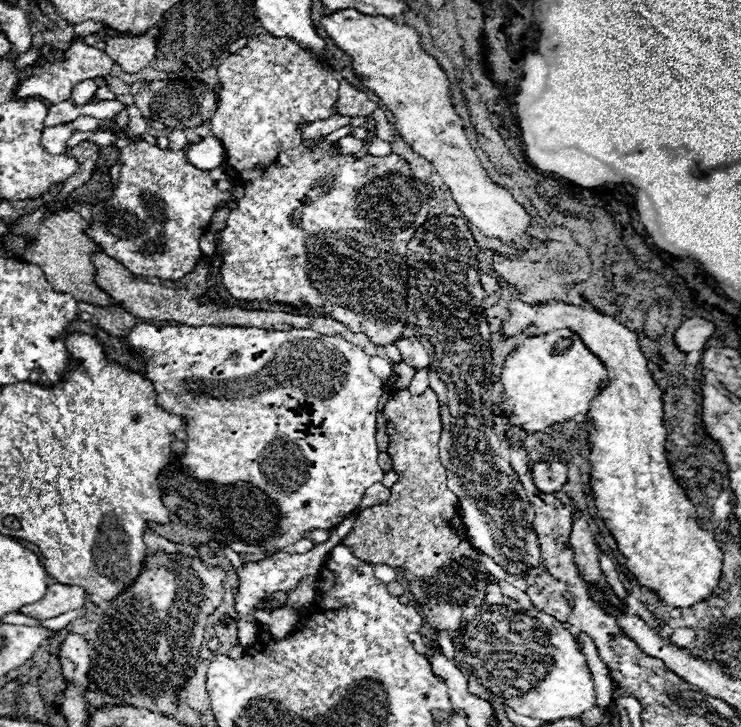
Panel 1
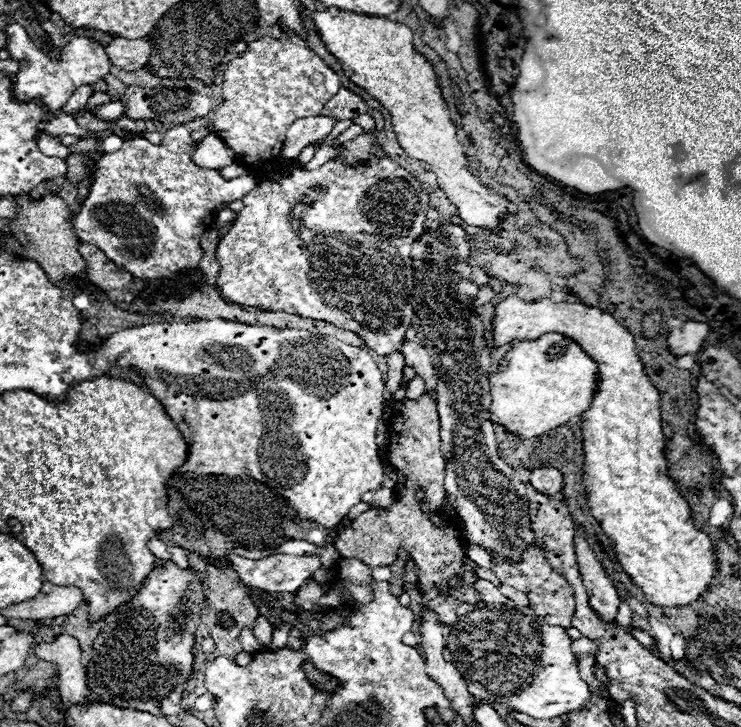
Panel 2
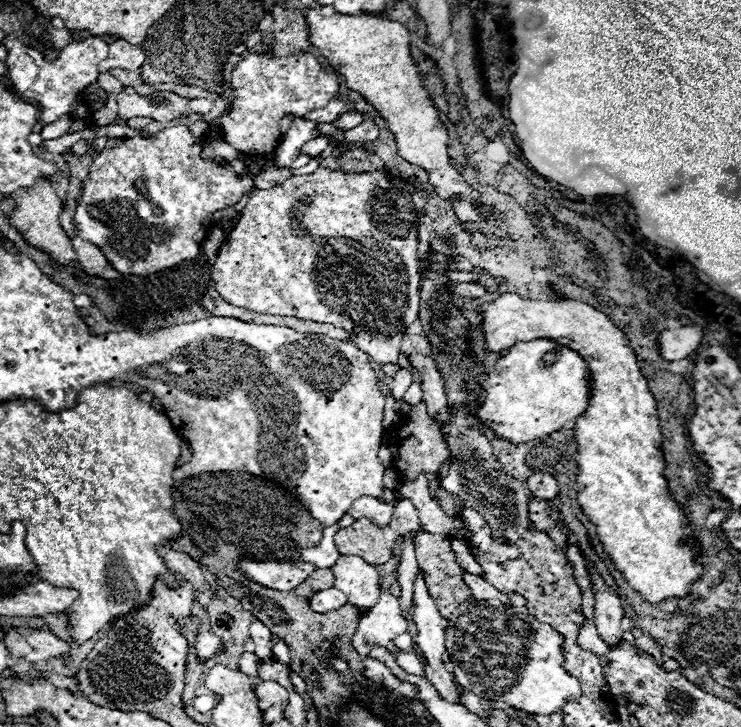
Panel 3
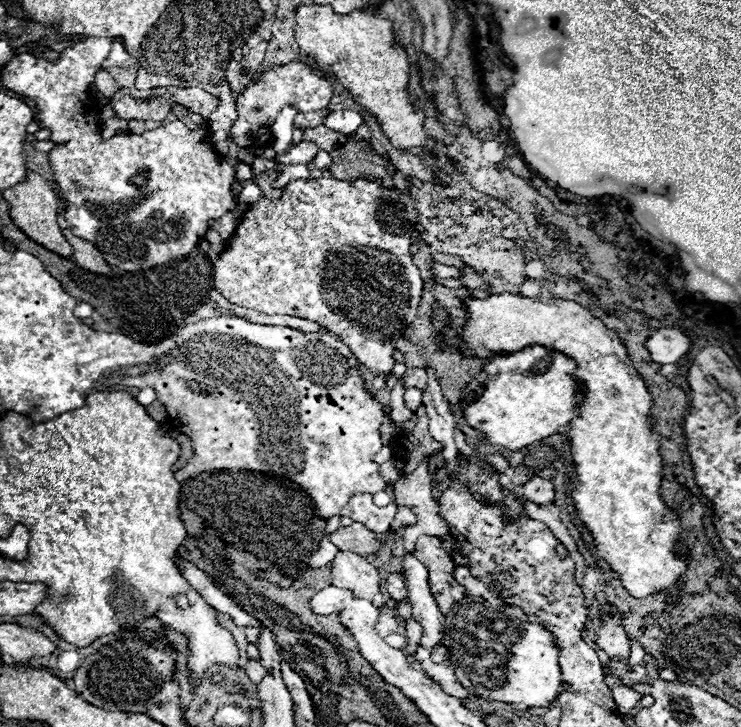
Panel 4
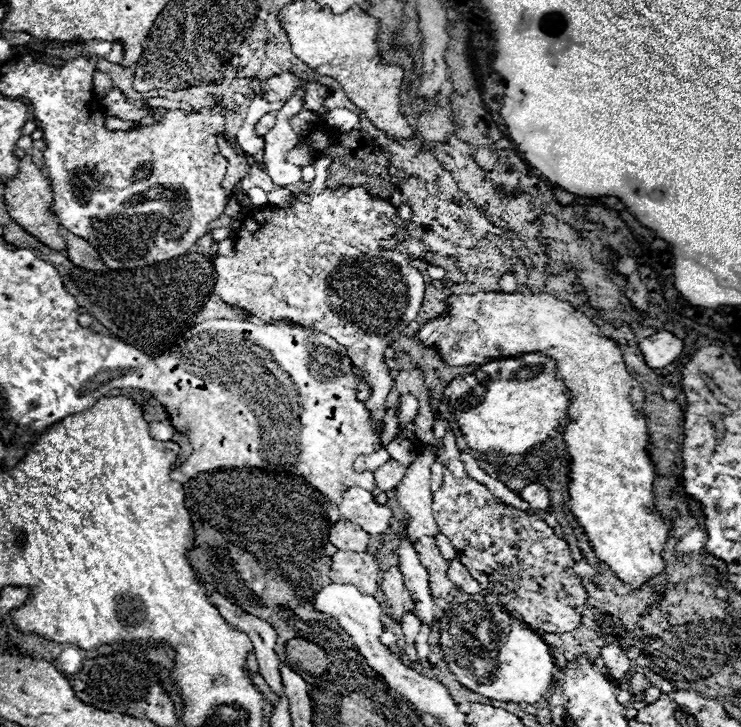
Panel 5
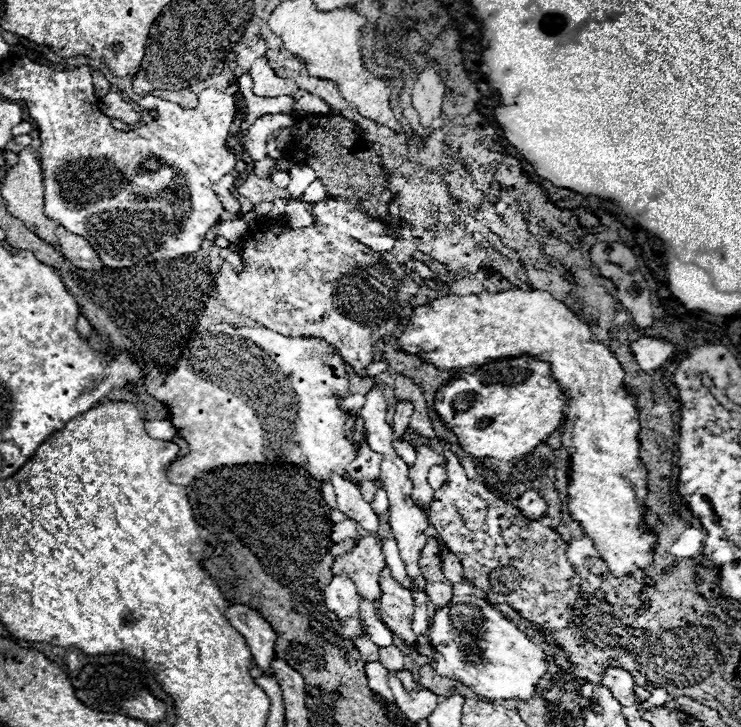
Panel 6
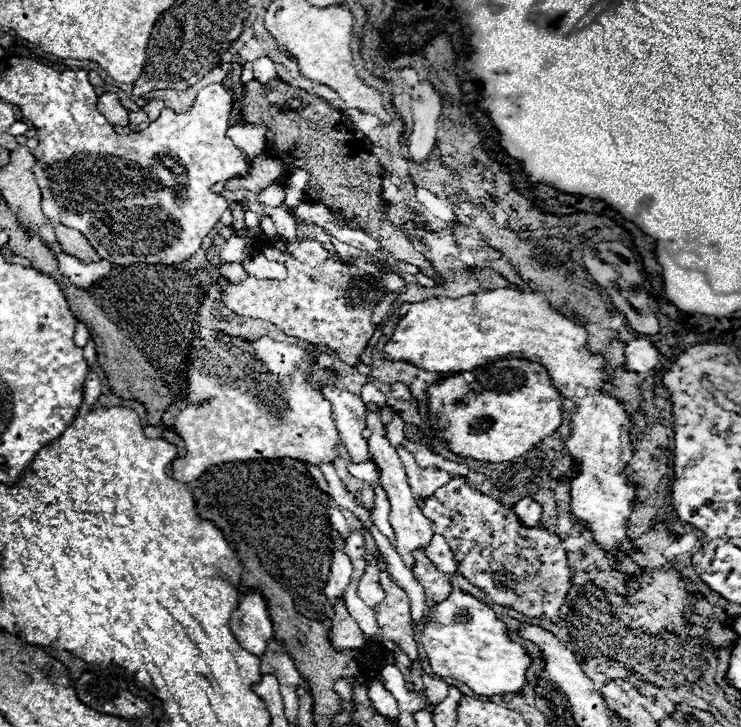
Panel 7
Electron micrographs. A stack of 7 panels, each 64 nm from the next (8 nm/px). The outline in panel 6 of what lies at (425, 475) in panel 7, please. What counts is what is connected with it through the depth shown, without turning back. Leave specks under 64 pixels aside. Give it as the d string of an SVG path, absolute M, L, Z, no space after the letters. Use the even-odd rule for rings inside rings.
M406 440L394 442L394 450L396 450L396 454L406 462L406 466L412 466L412 464L414 464L414 448L412 448ZM440 465L432 466L429 470L427 480L432 489L439 489L444 484L444 480L446 480L446 468L442 468Z

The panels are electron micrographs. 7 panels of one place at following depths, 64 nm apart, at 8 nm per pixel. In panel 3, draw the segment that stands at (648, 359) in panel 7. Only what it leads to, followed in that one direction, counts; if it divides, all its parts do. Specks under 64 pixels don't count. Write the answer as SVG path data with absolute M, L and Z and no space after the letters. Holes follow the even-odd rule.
M684 326L678 330L664 330L658 336L660 356L668 362L682 360L692 354L702 340L702 330L696 326Z

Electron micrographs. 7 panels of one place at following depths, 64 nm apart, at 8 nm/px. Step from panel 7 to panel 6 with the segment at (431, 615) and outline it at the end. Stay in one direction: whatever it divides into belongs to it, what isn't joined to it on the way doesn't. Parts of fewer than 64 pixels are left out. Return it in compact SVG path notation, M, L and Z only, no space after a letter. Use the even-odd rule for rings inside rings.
M454 594L448 606L442 606L434 612L426 636L434 650L432 666L436 674L454 678L478 696L490 700L532 698L536 682L548 668L542 648L480 596Z

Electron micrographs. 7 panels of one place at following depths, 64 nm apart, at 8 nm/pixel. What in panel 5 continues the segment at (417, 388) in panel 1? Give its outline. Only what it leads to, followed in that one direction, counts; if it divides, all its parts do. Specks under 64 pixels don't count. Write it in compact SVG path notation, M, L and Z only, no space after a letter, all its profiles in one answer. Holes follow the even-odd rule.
M412 394L402 396L398 400L398 426L406 426L408 422L412 422L412 418L416 416L416 410L418 410L418 400Z

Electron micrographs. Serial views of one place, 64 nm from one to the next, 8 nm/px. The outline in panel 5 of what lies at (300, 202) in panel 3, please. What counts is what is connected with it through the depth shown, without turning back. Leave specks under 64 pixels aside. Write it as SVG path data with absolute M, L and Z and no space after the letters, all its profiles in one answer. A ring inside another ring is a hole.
M364 188L324 190L318 196L300 192L292 208L270 206L264 210L254 210L236 234L236 258L218 256L214 260L214 292L222 302L244 308L250 316L262 320L264 324L288 320L294 326L322 332L348 350L348 358L358 368L358 374L370 384L372 392L364 406L376 422L376 434L382 448L386 448L382 438L382 418L386 414L386 394L392 388L388 368L382 366L382 352L418 316L424 296L424 280L418 270L410 268L408 260L400 256L400 252L382 250L378 240L394 236L396 242L402 242L406 224L408 220L400 218L398 208L392 206L390 200L372 200Z

